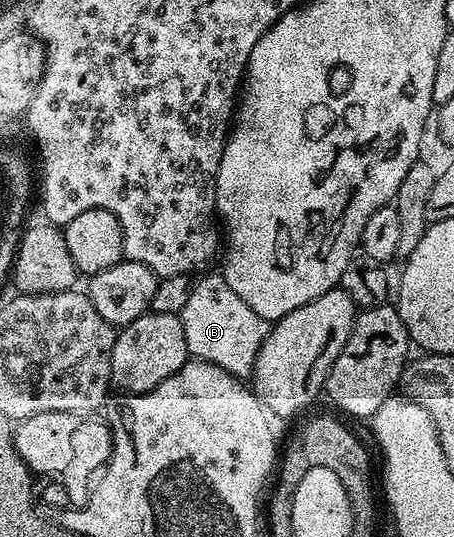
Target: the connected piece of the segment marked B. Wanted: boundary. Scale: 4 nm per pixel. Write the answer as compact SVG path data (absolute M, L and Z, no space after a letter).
M221 274L206 276L203 280L193 281L188 303L181 312L184 326L184 342L188 342L191 357L204 362L212 362L233 376L246 378L254 371L258 351L268 331L268 322L228 286Z

